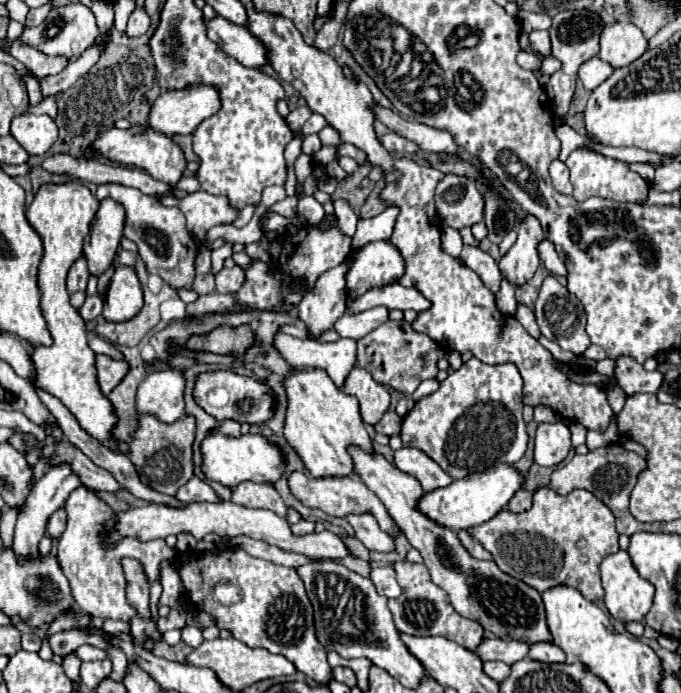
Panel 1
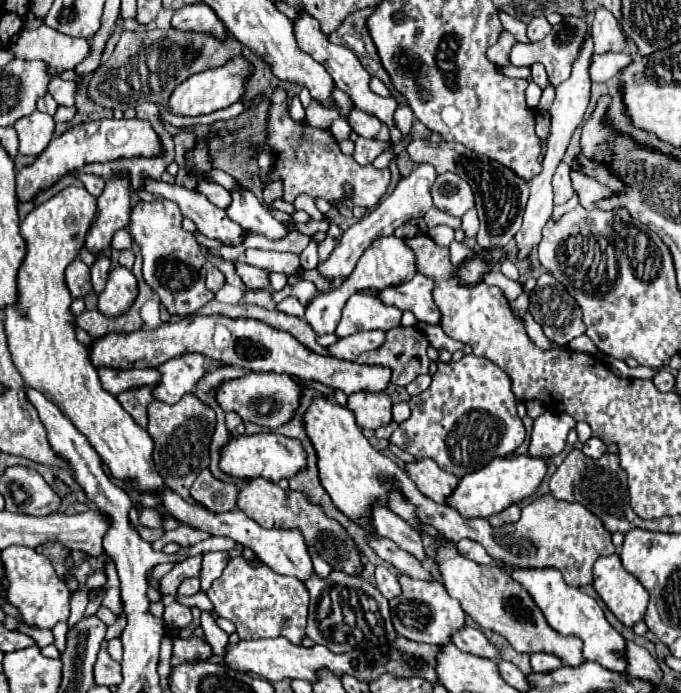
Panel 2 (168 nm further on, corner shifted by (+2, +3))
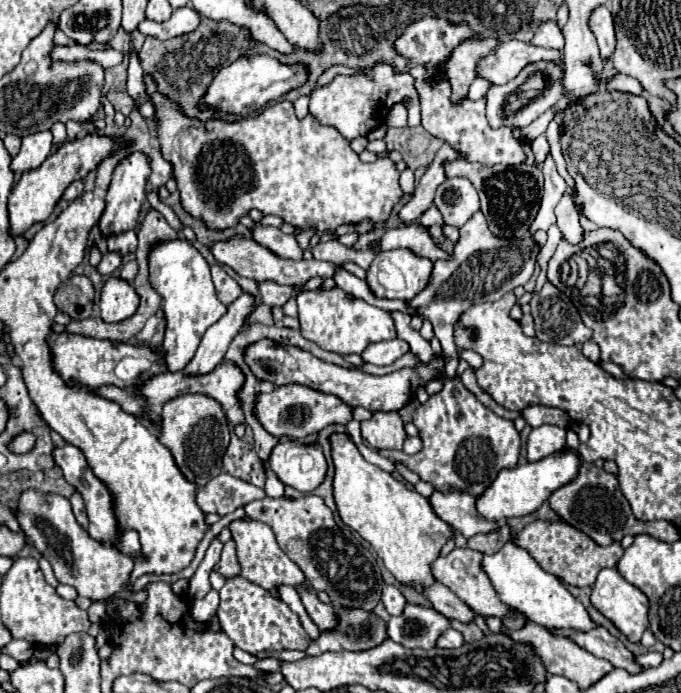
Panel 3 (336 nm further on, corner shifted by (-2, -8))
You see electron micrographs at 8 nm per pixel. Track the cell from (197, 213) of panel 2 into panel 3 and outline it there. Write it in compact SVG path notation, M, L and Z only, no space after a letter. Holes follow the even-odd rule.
M232 236L230 240L222 240L222 242L212 242L210 246L214 258L220 264L230 266L234 272L238 272L244 278L252 278L256 282L262 280L272 280L276 284L290 284L290 286L300 286L304 282L308 282L314 276L322 276L322 278L330 278L336 272L336 264L332 262L320 262L320 260L288 260L288 258L280 258L274 252L270 252L268 248L260 246L256 240L252 238L244 238L244 236Z

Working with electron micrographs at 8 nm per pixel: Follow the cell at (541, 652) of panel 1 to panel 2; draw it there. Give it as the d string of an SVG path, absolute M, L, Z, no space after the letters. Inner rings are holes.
M534 653L534 655L530 655L530 661L532 661L534 673L550 673L552 669L560 669L564 665L562 659L548 655L548 653Z

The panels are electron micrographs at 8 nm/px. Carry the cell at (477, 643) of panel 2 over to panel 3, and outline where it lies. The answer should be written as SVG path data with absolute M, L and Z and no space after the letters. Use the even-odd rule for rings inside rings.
M448 630L448 632L444 632L444 636L440 636L440 640L438 640L438 646L440 648L462 648L466 642L464 642L464 638L462 638L462 634L460 632L456 632L456 630Z

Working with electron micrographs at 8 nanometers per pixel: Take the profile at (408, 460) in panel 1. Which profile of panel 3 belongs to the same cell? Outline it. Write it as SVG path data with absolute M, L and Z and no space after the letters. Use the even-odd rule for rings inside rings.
M434 490L432 496L428 498L436 516L448 522L450 526L454 526L454 530L466 538L498 528L496 522L488 522L476 512L474 500L476 498L472 494L460 490L452 490L452 492Z

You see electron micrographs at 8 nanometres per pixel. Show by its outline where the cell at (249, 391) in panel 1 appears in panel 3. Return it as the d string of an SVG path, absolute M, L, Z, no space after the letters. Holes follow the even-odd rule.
M288 384L274 388L272 392L260 392L254 402L254 416L260 420L266 432L276 438L304 438L320 432L328 424L346 424L352 420L352 408L346 406L338 396L324 394L300 384Z

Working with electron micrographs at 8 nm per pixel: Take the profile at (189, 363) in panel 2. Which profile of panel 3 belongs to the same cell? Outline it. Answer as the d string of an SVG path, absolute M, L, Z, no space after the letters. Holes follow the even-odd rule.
M242 294L238 300L234 300L228 306L228 312L206 330L194 358L182 370L186 376L210 374L222 362L228 350L228 344L232 342L232 338L238 334L238 330L244 326L246 318L254 310L252 302L254 302L252 296Z

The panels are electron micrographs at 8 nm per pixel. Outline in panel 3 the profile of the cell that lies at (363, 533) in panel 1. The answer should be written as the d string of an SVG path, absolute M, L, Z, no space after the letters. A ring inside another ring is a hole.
M434 582L430 586L420 588L420 592L424 594L424 598L428 598L428 602L438 612L448 616L450 620L460 620L460 622L472 622L474 620L474 612L452 590L444 588L444 584Z

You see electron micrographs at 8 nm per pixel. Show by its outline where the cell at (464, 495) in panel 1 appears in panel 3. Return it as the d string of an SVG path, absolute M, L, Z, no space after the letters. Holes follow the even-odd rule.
M562 450L558 454L542 458L538 462L528 462L524 466L502 470L496 476L496 480L492 482L492 486L488 486L476 498L476 510L480 516L484 516L490 522L500 522L504 518L508 520L514 516L528 516L528 514L536 512L542 506L542 502L546 498L550 498L550 494L554 490L568 484L576 476L578 466L580 466L580 454L574 450Z

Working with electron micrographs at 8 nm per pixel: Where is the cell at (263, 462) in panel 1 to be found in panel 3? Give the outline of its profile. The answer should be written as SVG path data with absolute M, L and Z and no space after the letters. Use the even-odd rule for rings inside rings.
M282 442L278 444L270 458L268 468L286 486L300 492L314 492L326 474L326 458L320 448L312 444Z

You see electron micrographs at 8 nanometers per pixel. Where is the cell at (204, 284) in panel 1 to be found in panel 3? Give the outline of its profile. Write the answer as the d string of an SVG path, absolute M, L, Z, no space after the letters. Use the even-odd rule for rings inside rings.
M212 266L212 282L216 286L216 296L222 304L232 304L240 294L242 294L242 288L236 284L236 280L232 280L224 270L222 266Z

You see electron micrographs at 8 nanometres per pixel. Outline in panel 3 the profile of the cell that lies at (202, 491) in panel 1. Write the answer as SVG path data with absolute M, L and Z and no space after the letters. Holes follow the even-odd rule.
M226 472L212 478L204 488L198 490L196 502L202 512L226 516L236 508L246 506L252 500L264 498L264 490L256 488L244 480L238 480Z

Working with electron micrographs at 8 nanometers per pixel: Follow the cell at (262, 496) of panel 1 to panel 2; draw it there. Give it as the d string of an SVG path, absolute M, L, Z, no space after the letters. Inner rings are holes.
M256 477L256 479L250 479L242 487L242 491L238 495L238 509L244 511L250 519L254 519L264 529L300 529L306 545L314 547L318 551L318 555L330 563L332 569L340 567L340 571L344 571L348 575L362 575L364 563L362 563L360 549L356 547L354 539L346 533L346 529L338 521L326 517L326 513L320 505L310 503L306 493L284 491L276 483Z

